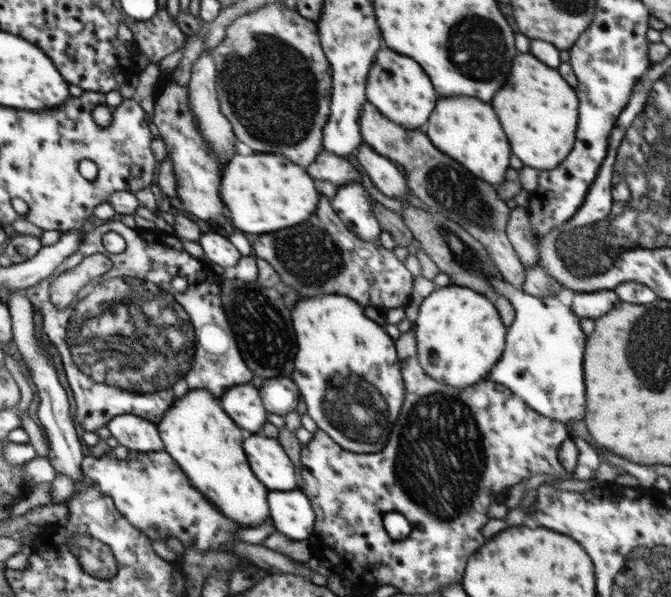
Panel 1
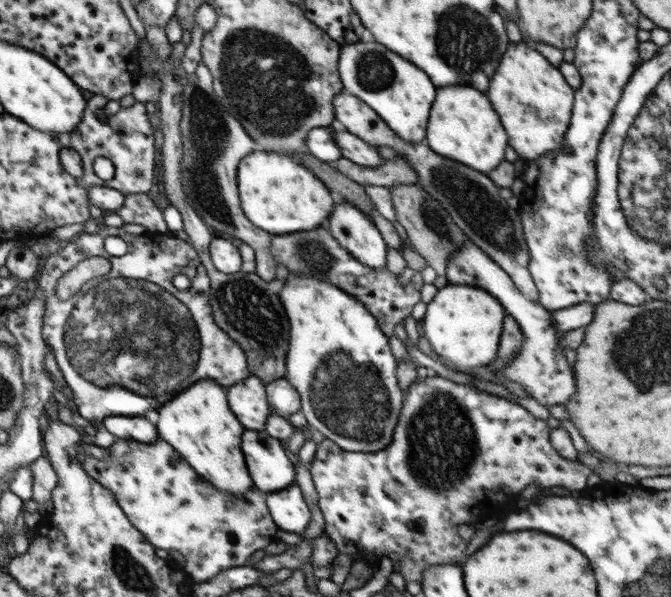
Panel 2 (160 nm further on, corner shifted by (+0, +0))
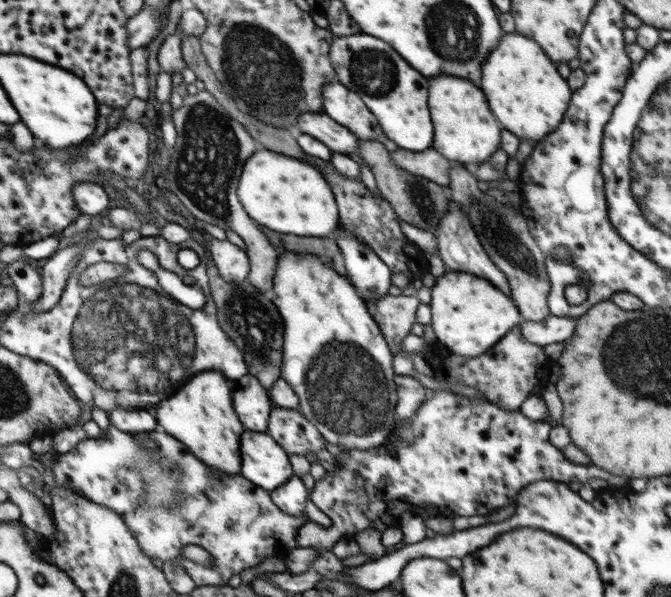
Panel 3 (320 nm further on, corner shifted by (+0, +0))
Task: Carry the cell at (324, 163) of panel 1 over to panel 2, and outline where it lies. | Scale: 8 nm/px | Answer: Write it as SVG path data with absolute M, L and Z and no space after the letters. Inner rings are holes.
M400 155L375 167L359 165L344 157L330 162L330 165L362 186L370 184L389 187L397 184L414 184L419 180L417 172Z

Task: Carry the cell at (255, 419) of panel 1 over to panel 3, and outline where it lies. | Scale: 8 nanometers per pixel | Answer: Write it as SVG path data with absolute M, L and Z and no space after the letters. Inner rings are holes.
M247 374L238 380L238 388L232 394L234 410L242 424L254 432L266 432L270 419L269 391L254 376Z

